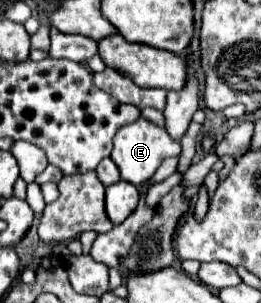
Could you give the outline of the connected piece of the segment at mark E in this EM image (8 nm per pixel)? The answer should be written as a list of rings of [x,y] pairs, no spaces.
[[[139,118],[137,122],[129,124],[129,126],[123,126],[115,140],[113,140],[113,152],[111,152],[111,160],[117,164],[119,172],[121,172],[121,178],[125,182],[131,182],[135,186],[141,186],[145,180],[149,180],[155,170],[159,168],[159,164],[165,160],[165,158],[171,158],[172,156],[179,156],[181,153],[181,145],[175,142],[167,134],[165,128],[145,120],[145,118]]]

